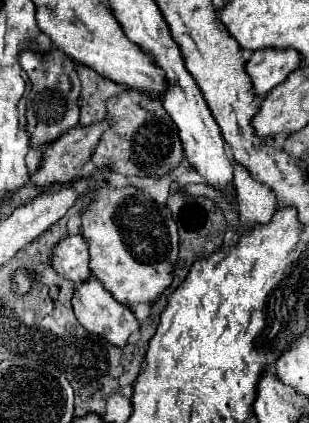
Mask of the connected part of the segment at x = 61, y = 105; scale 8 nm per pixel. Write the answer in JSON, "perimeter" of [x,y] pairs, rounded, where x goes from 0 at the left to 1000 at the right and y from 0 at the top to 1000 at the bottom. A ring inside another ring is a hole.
{"perimeter":[[[168,113],[149,128],[71,118],[58,142],[65,161],[91,175],[104,194],[104,213],[84,241],[84,312],[97,317],[97,350],[129,359],[129,350],[175,336],[227,303],[252,298],[259,189],[239,165],[239,142],[207,132],[188,113]]]}

